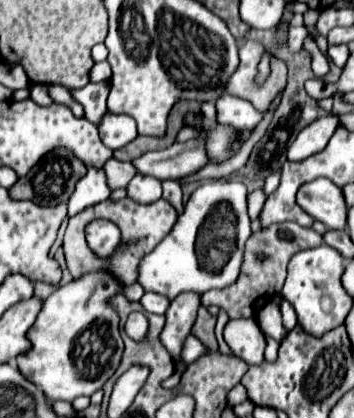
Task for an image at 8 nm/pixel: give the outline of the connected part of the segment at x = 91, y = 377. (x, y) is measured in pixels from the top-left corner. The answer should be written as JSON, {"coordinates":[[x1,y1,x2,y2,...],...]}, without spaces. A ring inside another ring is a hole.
{"coordinates":[[94,272,60,286,44,302,28,332,32,348,16,356,16,366,52,402,72,402,78,396,92,396,116,372,124,342,118,330,118,314,108,306,108,298,120,290,122,286,110,274]]}

